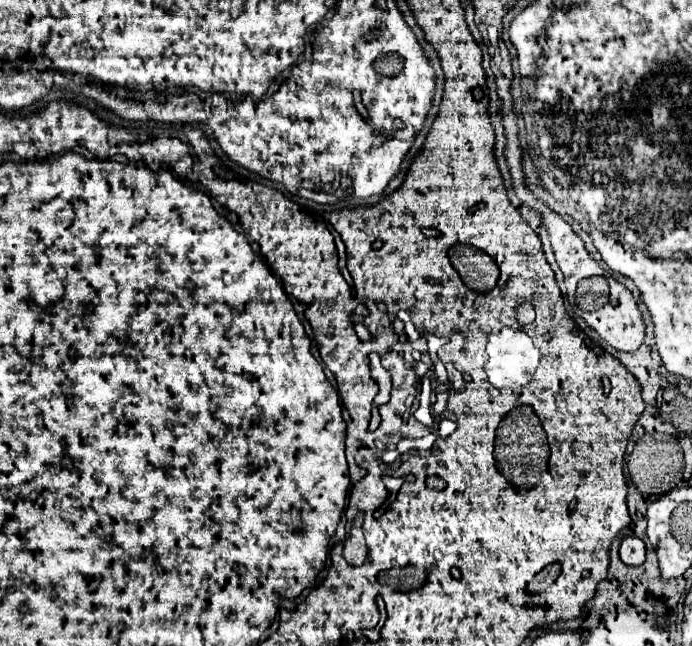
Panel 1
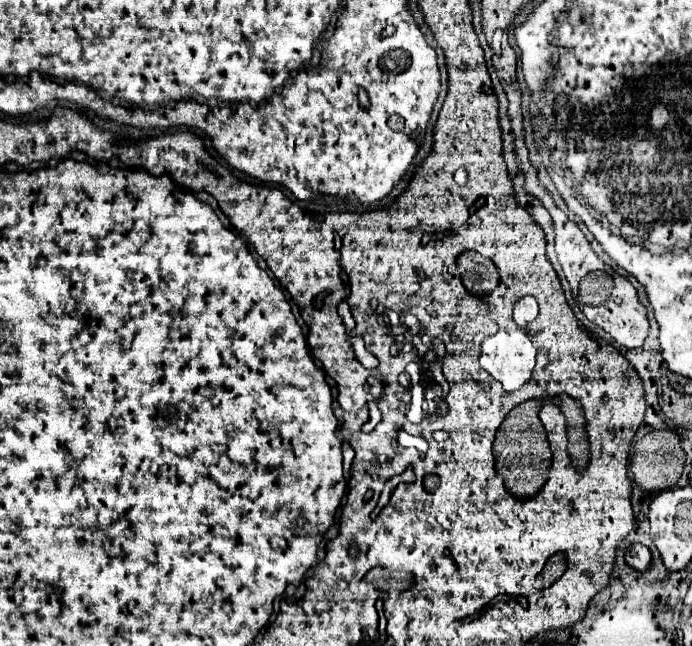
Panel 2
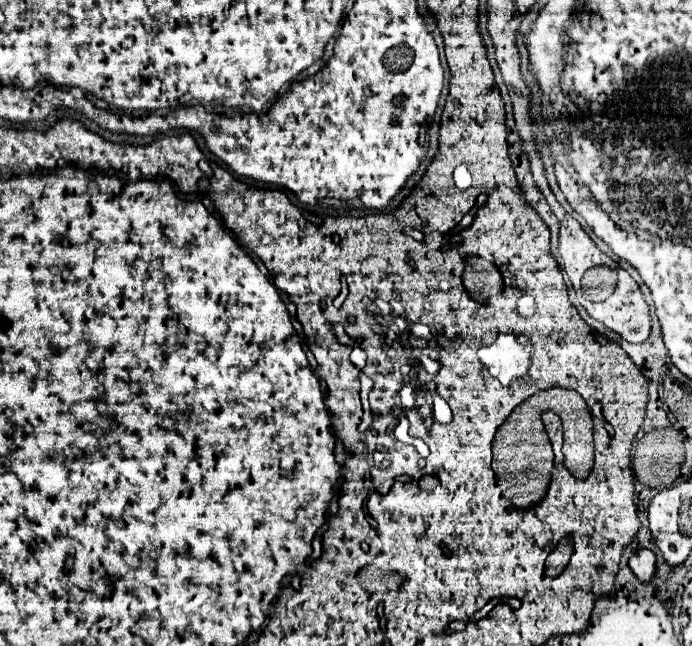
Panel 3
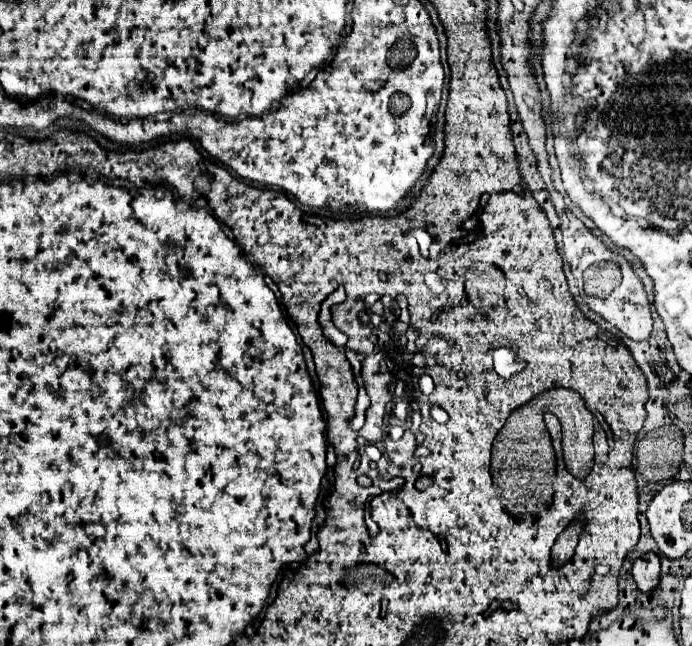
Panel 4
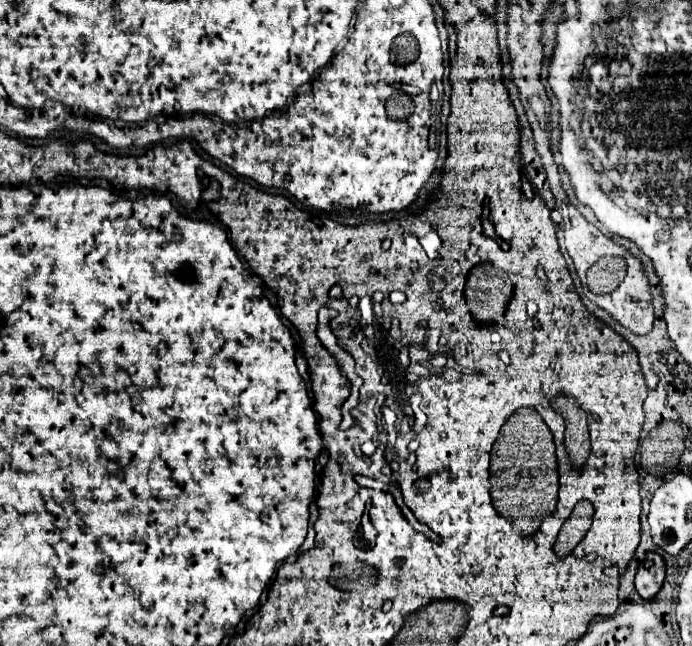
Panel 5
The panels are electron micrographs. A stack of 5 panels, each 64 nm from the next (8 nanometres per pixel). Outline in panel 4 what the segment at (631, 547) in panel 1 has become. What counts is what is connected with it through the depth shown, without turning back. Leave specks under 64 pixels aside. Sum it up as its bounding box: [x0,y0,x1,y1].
[632,552,660,592]

